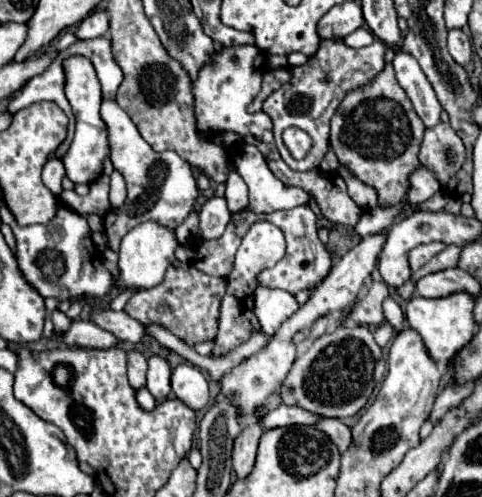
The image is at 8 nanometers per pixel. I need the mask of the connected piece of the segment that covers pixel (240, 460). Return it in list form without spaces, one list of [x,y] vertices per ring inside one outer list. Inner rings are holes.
[[[253,421],[235,439],[235,447],[233,447],[233,469],[235,469],[235,473],[237,473],[239,479],[247,477],[251,473],[253,465],[255,465],[257,443],[259,443],[261,433],[263,433],[261,423]]]

